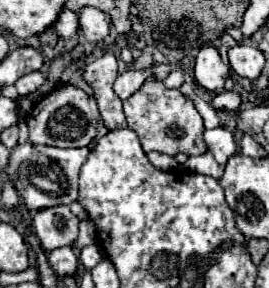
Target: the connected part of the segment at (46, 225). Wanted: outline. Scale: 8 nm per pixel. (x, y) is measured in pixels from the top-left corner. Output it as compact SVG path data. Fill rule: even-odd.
M67 205L33 211L33 227L47 253L57 247L71 245L77 239L77 225L79 219L69 211Z

